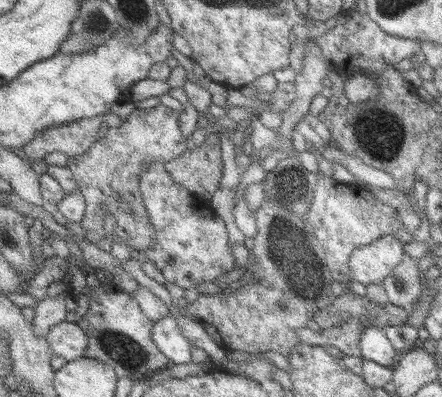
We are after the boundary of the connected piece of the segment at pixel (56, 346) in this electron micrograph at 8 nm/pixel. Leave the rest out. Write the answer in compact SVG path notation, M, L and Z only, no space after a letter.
M66 320L56 323L45 334L45 339L53 354L67 361L84 357L89 341L81 323Z

